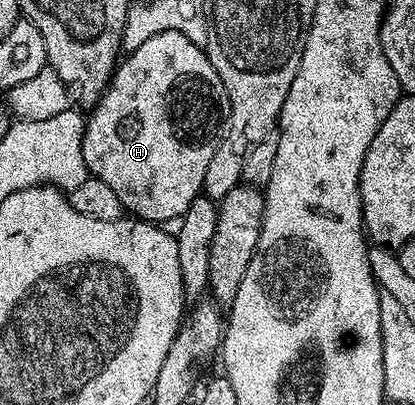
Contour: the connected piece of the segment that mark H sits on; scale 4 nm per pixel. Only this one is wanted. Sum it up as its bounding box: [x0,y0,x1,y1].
[82,30,228,222]

